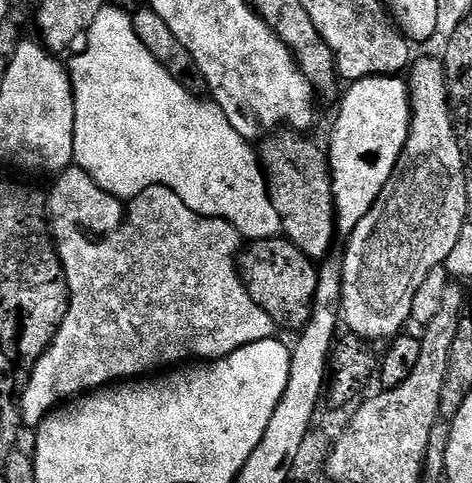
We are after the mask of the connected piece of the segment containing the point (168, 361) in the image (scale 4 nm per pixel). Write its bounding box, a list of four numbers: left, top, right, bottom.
[20,165,279,428]

